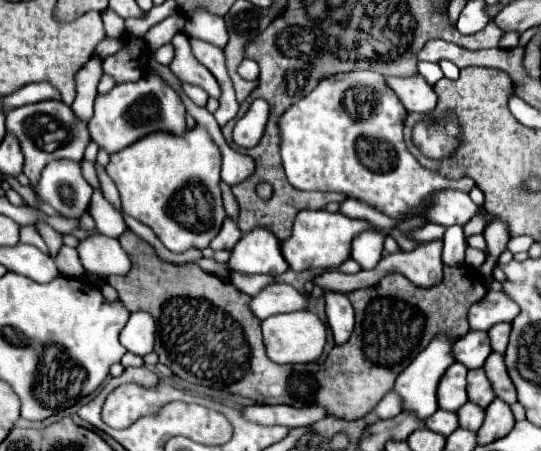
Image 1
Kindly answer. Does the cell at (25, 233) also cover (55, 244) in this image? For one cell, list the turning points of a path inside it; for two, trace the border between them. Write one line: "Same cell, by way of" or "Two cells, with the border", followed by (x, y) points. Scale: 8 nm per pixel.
Two cells, with the border (35, 225), (38, 232), (41, 234), (42, 238), (44, 238), (46, 246), (48, 246), (48, 250), (50, 252), (49, 254)

